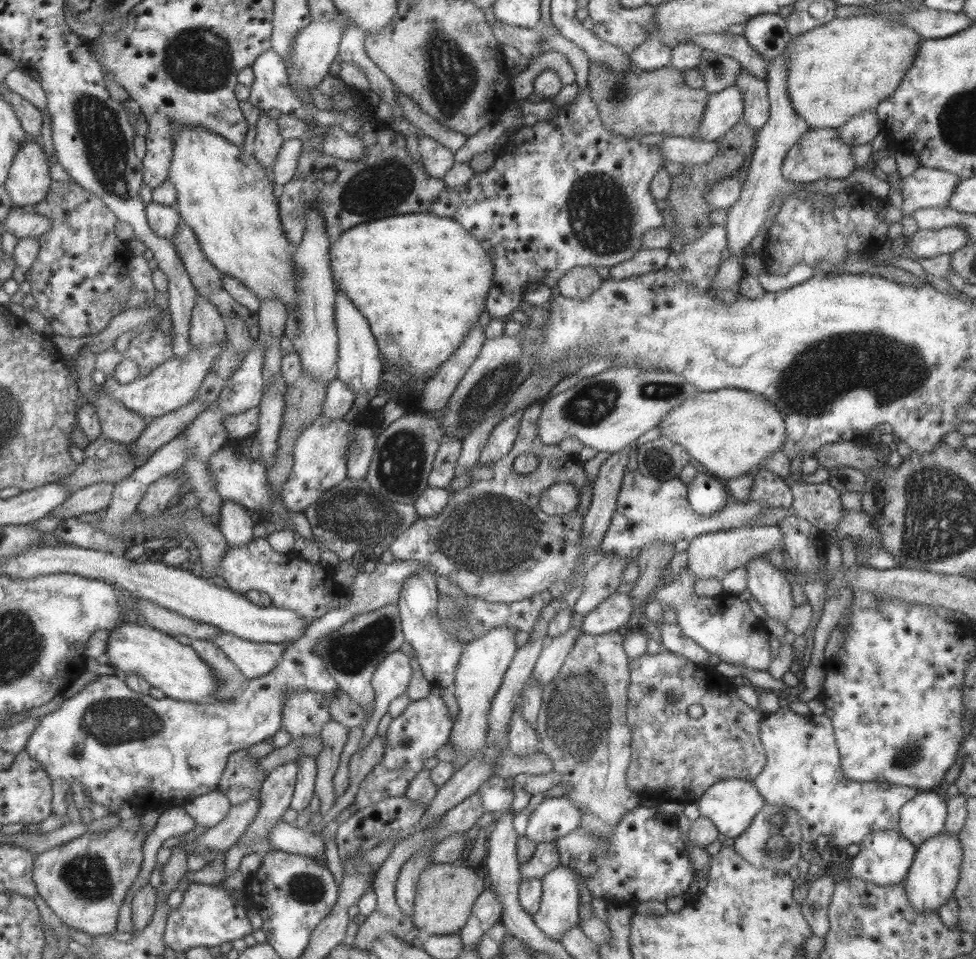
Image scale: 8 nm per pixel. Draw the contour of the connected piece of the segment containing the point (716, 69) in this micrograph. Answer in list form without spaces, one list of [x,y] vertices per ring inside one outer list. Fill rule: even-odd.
[[[703,51],[696,68],[703,78],[702,88],[708,95],[733,86],[741,70],[741,66],[733,58],[712,51]]]

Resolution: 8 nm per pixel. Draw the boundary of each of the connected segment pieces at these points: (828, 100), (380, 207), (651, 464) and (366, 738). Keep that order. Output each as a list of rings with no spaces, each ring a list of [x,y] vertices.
[[[855,16],[849,19],[835,17],[826,24],[815,26],[801,36],[789,40],[785,52],[787,59],[787,97],[793,110],[810,128],[838,128],[853,113],[875,111],[876,106],[889,96],[899,84],[913,58],[921,37],[913,29],[901,25],[899,21],[885,21],[877,17]]]
[[[342,84],[339,92],[330,94],[329,100],[331,100],[331,111],[345,112],[356,108],[364,112],[364,116],[368,116],[360,122],[354,132],[354,135],[362,140],[367,152],[359,162],[331,158],[333,160],[331,167],[338,172],[335,180],[331,183],[311,184],[311,186],[305,180],[310,170],[315,170],[313,159],[304,154],[297,160],[296,173],[283,185],[281,195],[277,199],[280,223],[291,247],[302,241],[306,229],[305,213],[314,202],[318,202],[324,230],[328,239],[333,242],[345,229],[359,223],[399,215],[402,212],[407,214],[429,212],[431,203],[445,187],[442,179],[430,177],[422,168],[421,162],[416,162],[407,154],[403,136],[375,116],[373,96],[365,92],[363,97],[360,97],[355,89]]]
[[[661,437],[640,445],[636,452],[636,470],[643,476],[652,476],[657,480],[677,477],[690,457],[679,444]]]
[[[399,649],[389,652],[377,664],[370,678],[374,694],[372,713],[364,724],[358,748],[367,745],[375,736],[377,723],[381,716],[387,712],[387,705],[393,698],[406,692],[412,672],[409,657]]]

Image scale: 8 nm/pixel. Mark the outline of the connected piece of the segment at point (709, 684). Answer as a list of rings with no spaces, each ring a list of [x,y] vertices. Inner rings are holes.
[[[669,651],[645,653],[628,660],[629,684],[626,719],[630,728],[631,761],[625,774],[629,788],[643,797],[656,801],[691,804],[709,785],[729,778],[753,781],[766,763],[766,754],[758,732],[763,712],[751,708],[735,693],[736,686],[714,668],[696,665]],[[699,704],[703,714],[691,718],[687,708]]]

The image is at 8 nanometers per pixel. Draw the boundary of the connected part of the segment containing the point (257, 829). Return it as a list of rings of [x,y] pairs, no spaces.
[[[289,761],[273,768],[258,792],[258,809],[241,833],[237,842],[267,838],[270,830],[281,820],[281,814],[290,807],[293,787],[297,780],[297,764]]]

